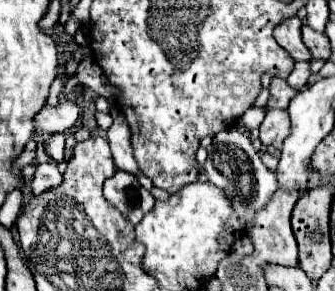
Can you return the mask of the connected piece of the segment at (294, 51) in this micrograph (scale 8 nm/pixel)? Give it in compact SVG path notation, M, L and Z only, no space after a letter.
M291 17L283 21L275 29L275 39L293 57L293 61L311 61L311 53L301 41L301 25L303 21L299 17Z

